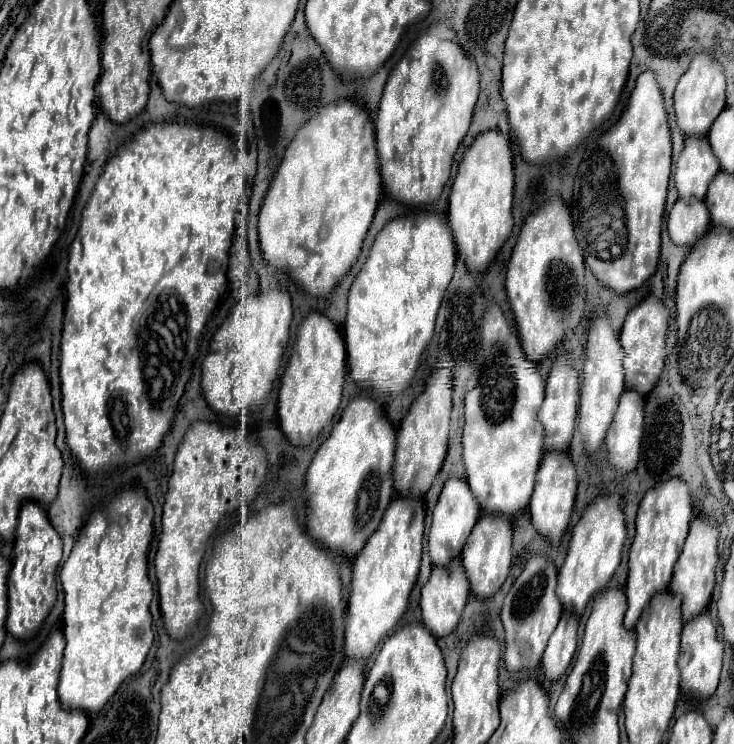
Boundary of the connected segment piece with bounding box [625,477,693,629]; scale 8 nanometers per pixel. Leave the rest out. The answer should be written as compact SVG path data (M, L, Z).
M669 479L667 483L661 483L645 493L637 511L637 533L629 549L629 579L625 587L625 597L629 605L625 613L627 629L633 629L637 625L643 609L649 605L653 595L667 591L673 577L673 567L687 539L691 519L693 509L689 489L681 479Z

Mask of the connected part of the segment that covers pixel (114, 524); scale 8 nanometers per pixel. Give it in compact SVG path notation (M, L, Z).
M143 489L123 491L109 503L97 506L87 519L87 525L79 531L71 557L61 569L61 581L65 589L65 657L59 681L59 703L67 711L83 711L87 715L99 715L119 685L141 669L147 653L153 645L155 633L151 629L153 617L149 603L153 599L153 585L147 575L147 551L153 539L153 505L145 497Z

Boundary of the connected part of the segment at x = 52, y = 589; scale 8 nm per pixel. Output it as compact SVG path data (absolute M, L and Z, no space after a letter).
M27 501L21 507L19 513L19 525L17 525L17 535L15 535L15 563L9 573L9 617L7 617L7 631L21 641L33 639L49 611L53 609L57 601L57 581L55 573L61 561L63 553L63 543L55 527L49 523L45 511L33 503Z

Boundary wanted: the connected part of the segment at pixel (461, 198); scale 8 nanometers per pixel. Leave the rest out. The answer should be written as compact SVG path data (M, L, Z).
M497 129L477 135L473 145L465 151L463 161L459 163L459 171L449 195L449 225L453 231L457 251L463 257L465 265L473 273L485 273L491 261L495 259L497 251L503 247L503 243L509 239L513 231L513 157L507 137Z

